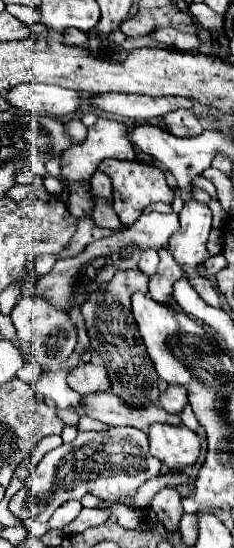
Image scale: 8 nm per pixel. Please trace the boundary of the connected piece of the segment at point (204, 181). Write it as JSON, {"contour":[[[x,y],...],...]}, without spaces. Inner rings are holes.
{"contour":[[[198,174],[198,176],[194,176],[194,178],[192,178],[192,188],[200,188],[200,190],[208,192],[212,200],[218,200],[218,194],[216,194],[214,184],[212,184],[206,176],[202,176],[202,174]]]}

